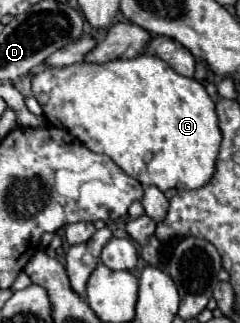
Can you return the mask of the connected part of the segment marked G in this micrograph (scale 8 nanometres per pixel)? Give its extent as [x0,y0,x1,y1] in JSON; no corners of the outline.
[31,56,221,190]

